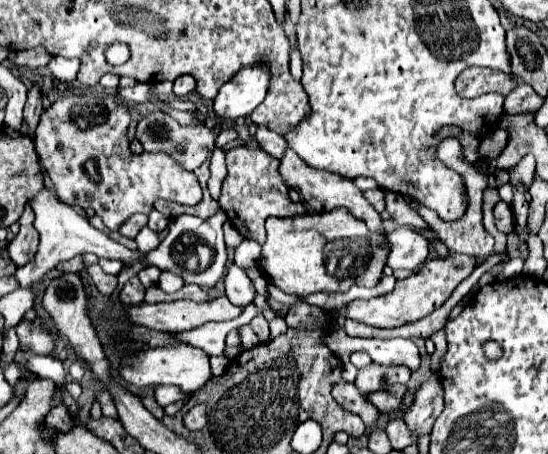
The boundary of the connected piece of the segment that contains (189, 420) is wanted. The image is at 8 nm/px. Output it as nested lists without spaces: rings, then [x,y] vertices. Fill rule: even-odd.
[[[196,405],[188,411],[188,415],[184,417],[184,425],[190,429],[190,431],[198,431],[206,425],[206,407],[204,405]]]

